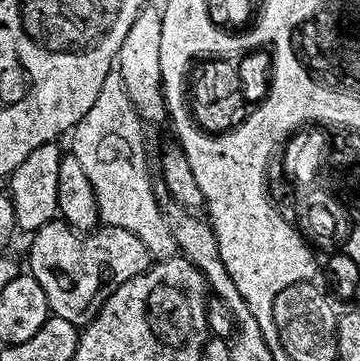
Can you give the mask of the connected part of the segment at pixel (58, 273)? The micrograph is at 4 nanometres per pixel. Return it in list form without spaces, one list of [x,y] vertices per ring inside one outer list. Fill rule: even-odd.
[[[54,219],[39,227],[32,234],[29,245],[28,276],[35,278],[39,287],[43,287],[43,295],[47,295],[47,303],[52,316],[67,319],[67,323],[84,327],[93,320],[95,314],[103,307],[106,299],[123,283],[127,283],[135,275],[146,273],[151,264],[151,256],[143,240],[123,227],[105,225],[98,227],[94,233],[80,237],[76,228],[70,227],[64,220]]]

